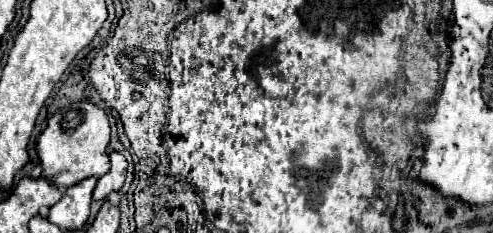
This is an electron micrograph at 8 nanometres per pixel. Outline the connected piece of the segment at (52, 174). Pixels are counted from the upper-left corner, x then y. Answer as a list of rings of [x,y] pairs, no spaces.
[[[77,102],[67,110],[57,112],[47,120],[47,128],[37,140],[37,152],[43,168],[43,176],[59,188],[69,188],[79,184],[89,176],[103,176],[109,170],[109,120],[107,114],[91,102]]]

